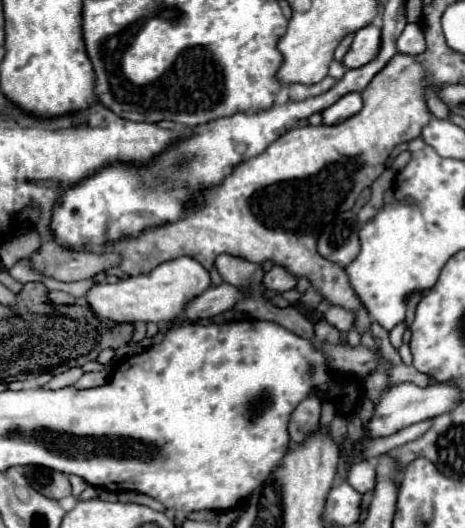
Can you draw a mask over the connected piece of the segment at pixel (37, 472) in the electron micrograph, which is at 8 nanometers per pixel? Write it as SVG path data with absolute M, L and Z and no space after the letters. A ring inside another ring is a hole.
M30 466L26 468L26 476L30 486L34 486L34 490L38 490L40 494L60 500L70 496L70 482L68 476L50 468L42 468L42 466Z

